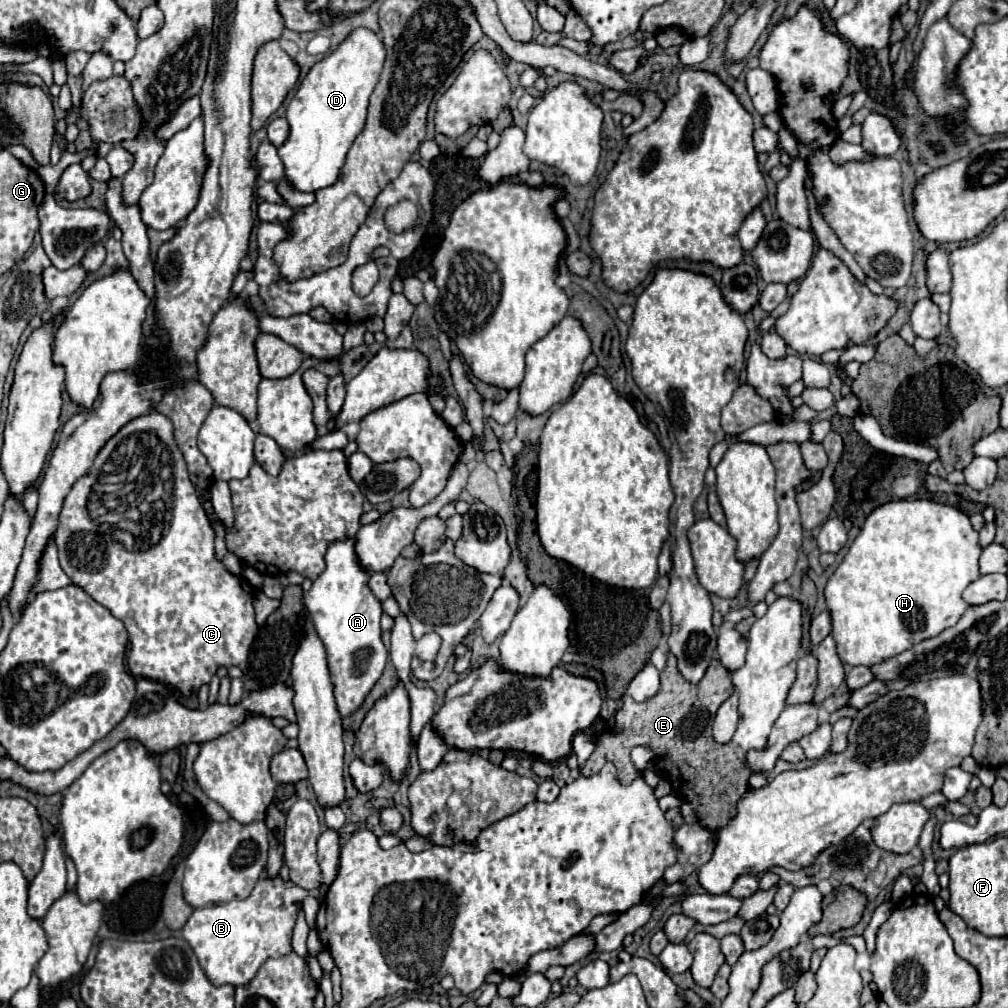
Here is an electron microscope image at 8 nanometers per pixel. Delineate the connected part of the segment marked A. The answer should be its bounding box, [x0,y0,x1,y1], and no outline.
[303,539,387,717]

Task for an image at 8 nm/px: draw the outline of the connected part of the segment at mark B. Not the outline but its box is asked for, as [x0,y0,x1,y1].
[181,877,326,987]

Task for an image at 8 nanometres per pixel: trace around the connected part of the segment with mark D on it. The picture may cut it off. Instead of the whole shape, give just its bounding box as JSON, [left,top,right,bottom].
[279,29,385,191]

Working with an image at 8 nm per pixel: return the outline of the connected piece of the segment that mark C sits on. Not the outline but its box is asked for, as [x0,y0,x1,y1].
[55,411,257,695]

